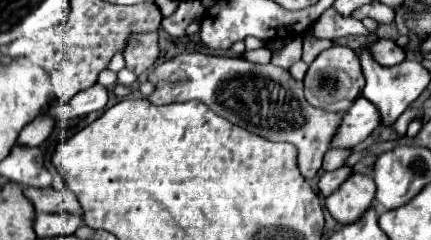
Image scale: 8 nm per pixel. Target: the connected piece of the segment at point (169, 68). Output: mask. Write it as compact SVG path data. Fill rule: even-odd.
M200 52L178 54L150 70L148 80L154 84L154 92L148 96L148 102L152 104L200 100L218 116L252 134L260 134L272 142L292 144L298 152L298 170L306 180L318 174L332 134L344 116L310 106L304 100L302 82L294 80L288 70L274 64L254 64L244 58L210 56Z

